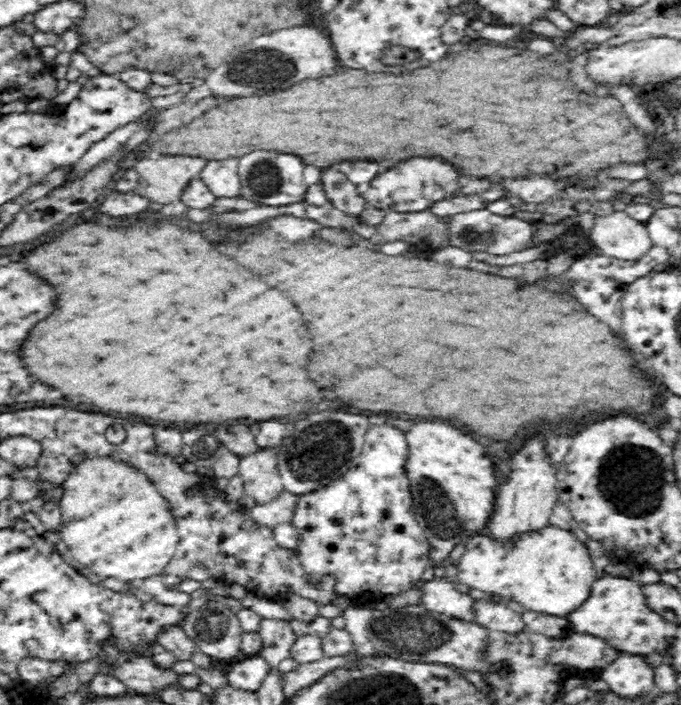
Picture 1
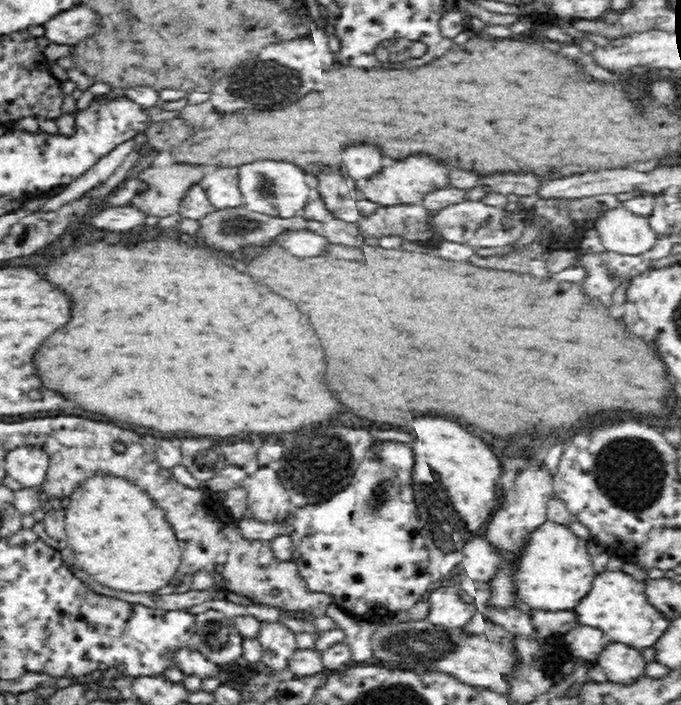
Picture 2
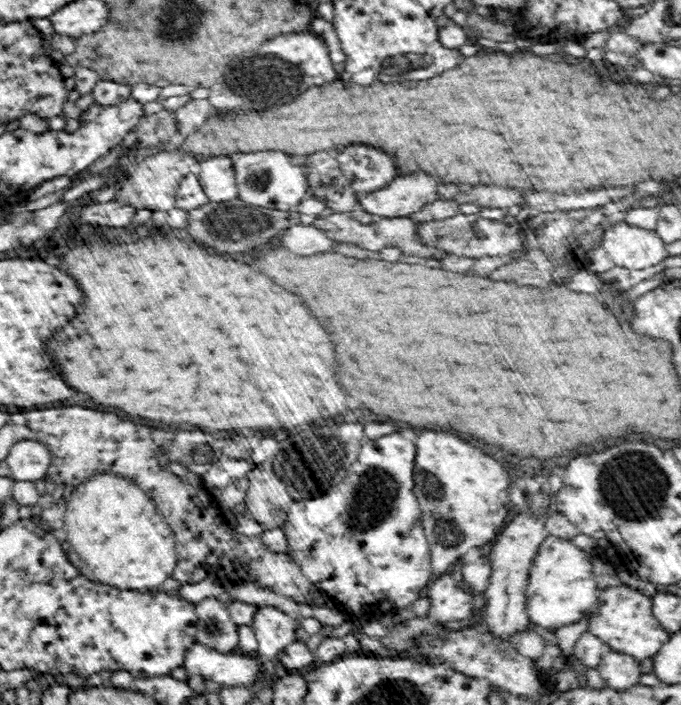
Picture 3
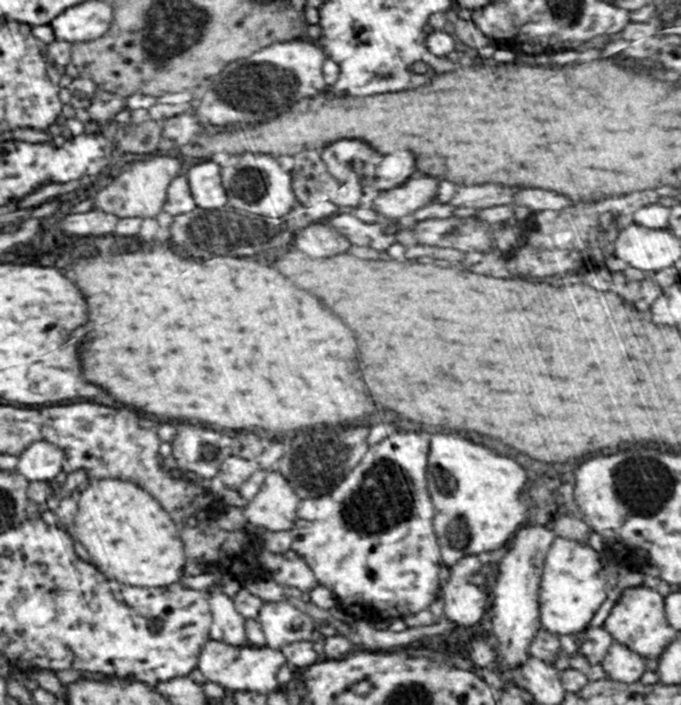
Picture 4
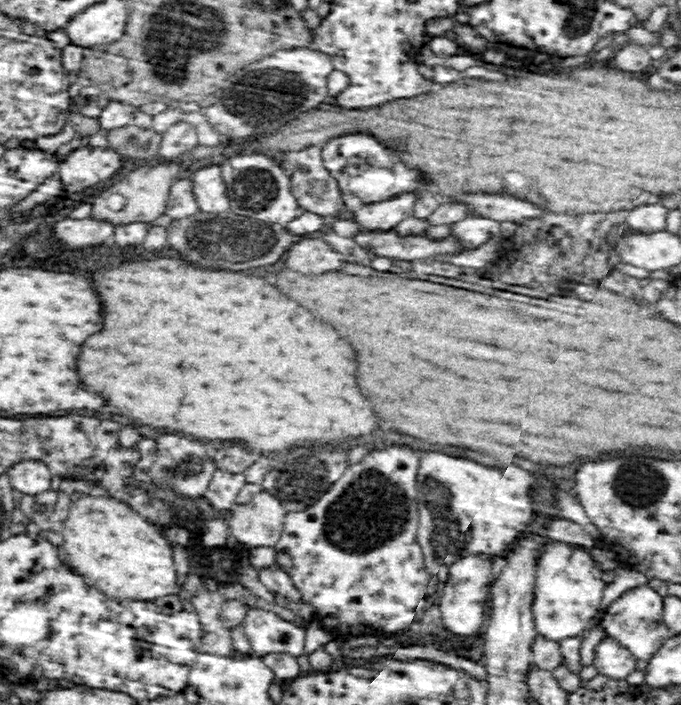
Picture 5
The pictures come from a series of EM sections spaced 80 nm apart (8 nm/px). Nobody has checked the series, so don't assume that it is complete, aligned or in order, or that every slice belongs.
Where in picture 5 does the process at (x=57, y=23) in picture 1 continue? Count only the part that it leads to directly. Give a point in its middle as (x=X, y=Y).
(x=102, y=23)

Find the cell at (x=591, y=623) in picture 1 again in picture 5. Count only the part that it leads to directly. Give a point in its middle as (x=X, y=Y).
(x=635, y=620)

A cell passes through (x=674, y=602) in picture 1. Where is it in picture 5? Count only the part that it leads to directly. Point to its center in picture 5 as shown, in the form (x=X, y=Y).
(x=680, y=618)

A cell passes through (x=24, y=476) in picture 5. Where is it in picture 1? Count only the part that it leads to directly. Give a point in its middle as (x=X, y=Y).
(x=21, y=451)

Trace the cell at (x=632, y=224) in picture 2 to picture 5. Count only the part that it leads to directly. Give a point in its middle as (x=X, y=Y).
(x=657, y=251)

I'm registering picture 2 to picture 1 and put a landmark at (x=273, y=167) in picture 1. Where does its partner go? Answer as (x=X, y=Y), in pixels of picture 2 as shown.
(x=275, y=176)

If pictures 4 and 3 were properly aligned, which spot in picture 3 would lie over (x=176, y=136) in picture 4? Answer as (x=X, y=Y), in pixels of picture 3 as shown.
(x=185, y=132)

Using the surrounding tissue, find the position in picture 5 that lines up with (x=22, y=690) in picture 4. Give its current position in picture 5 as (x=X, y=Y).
(x=9, y=700)

